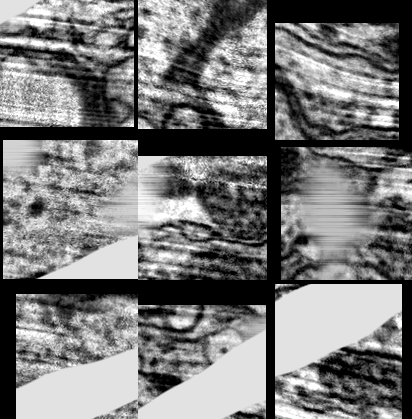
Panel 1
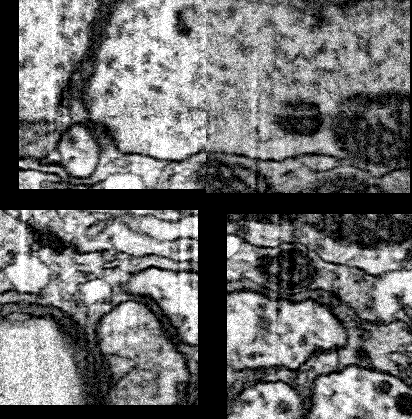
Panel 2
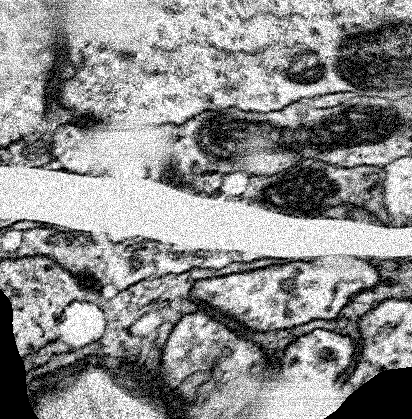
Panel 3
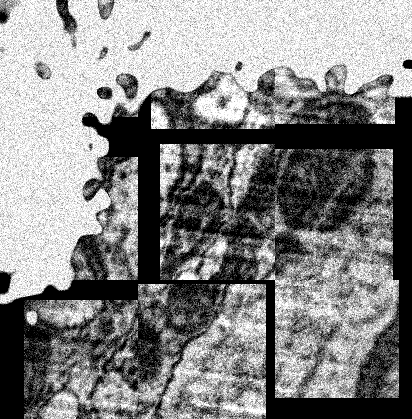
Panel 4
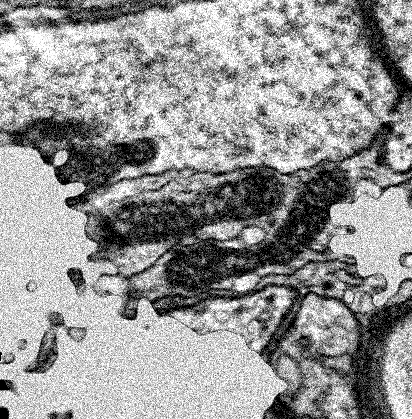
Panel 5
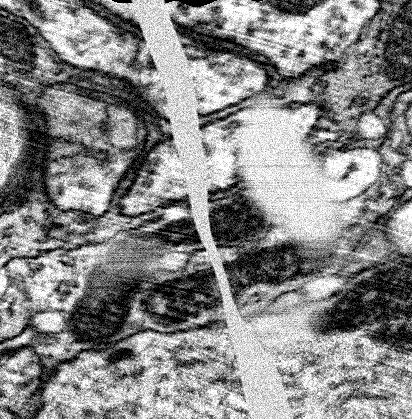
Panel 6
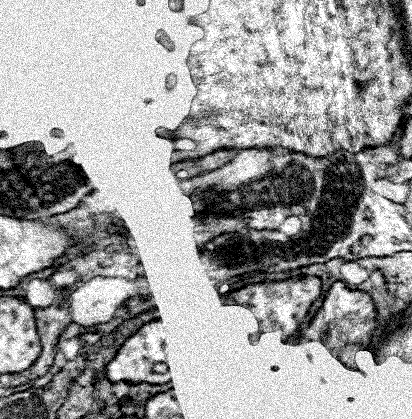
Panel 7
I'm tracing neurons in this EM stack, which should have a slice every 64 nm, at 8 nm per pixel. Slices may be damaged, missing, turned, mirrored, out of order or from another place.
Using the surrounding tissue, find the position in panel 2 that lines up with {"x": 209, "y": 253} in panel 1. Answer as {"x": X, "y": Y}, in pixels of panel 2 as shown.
{"x": 339, "y": 181}

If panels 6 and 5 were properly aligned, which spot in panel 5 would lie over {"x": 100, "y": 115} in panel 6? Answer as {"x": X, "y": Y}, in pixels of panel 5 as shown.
{"x": 304, "y": 390}

